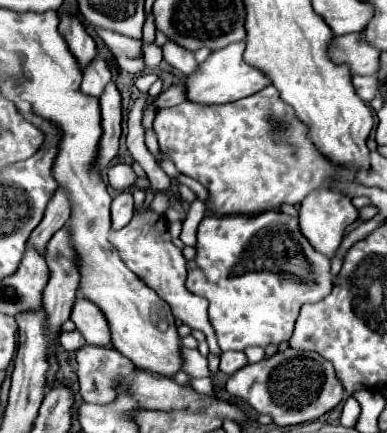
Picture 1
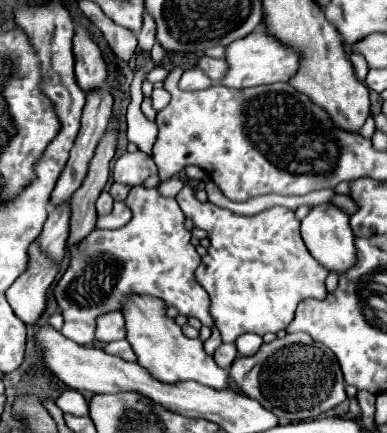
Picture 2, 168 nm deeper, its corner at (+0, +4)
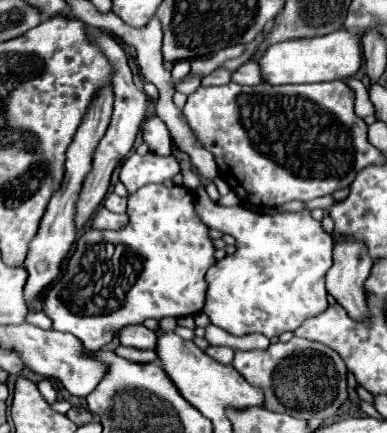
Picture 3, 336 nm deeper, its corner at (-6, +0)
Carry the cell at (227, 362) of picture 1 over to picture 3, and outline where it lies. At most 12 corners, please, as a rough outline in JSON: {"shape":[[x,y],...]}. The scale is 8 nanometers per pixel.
{"shape":[[208,346],[204,352],[220,364],[232,364],[234,350]]}

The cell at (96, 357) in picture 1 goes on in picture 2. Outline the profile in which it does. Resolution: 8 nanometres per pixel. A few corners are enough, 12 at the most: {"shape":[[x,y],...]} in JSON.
{"shape":[[126,340],[106,344],[104,352],[122,360],[136,360]]}

